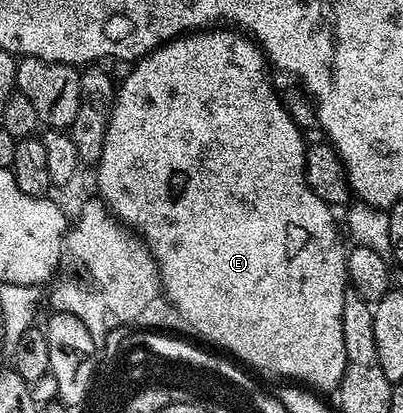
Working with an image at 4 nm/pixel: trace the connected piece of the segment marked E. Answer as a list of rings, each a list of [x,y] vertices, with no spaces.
[[[204,29],[180,35],[177,39],[161,44],[132,67],[135,68],[124,77],[123,83],[121,79],[118,84],[115,101],[107,116],[104,145],[97,161],[98,198],[124,228],[141,237],[145,246],[151,250],[151,256],[159,264],[162,294],[173,308],[174,314],[178,318],[180,315],[201,338],[208,339],[213,346],[220,347],[215,349],[234,357],[240,364],[248,368],[256,367],[267,375],[276,375],[279,381],[294,381],[316,393],[334,392],[345,373],[345,333],[341,333],[341,305],[349,290],[347,251],[339,240],[339,227],[331,212],[334,210],[325,201],[321,201],[321,197],[317,197],[313,189],[309,189],[305,169],[307,147],[303,132],[300,125],[291,120],[290,113],[283,108],[283,103],[271,84],[272,72],[269,70],[267,56],[254,39],[238,30]]]

